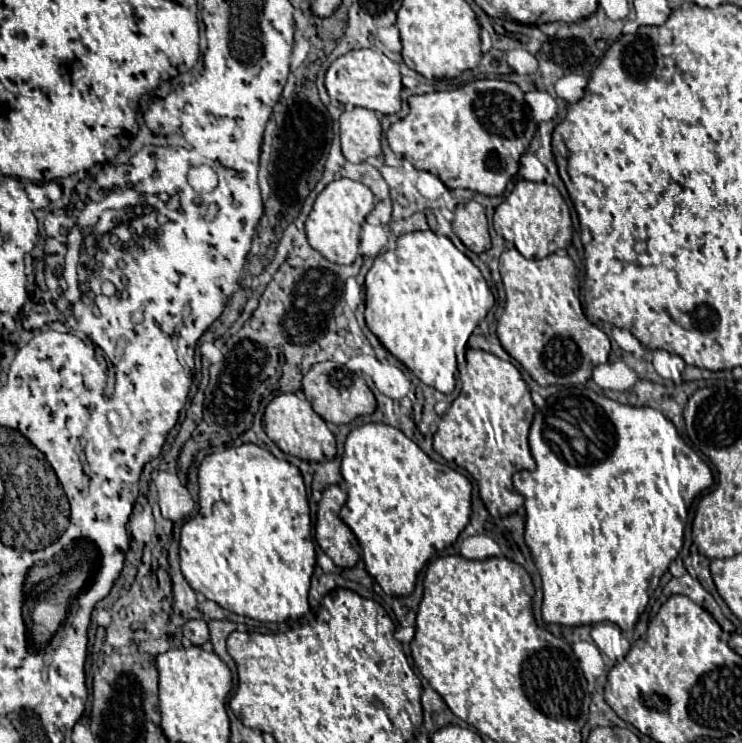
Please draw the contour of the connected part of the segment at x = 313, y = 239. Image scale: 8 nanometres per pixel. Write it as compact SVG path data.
M350 178L330 182L318 194L314 208L306 220L306 236L310 246L320 254L324 254L324 258L328 258L330 262L352 264L358 256L362 224L372 210L374 210L374 194L372 190L368 190L368 186Z

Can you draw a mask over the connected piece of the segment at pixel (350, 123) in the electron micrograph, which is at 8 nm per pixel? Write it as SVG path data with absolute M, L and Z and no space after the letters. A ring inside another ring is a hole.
M352 108L340 116L342 154L350 162L364 162L368 156L380 156L382 124L372 110Z

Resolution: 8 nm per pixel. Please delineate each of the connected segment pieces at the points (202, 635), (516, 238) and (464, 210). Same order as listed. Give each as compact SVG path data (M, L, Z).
M192 620L184 624L184 636L194 644L194 646L202 646L204 642L210 640L208 634L208 626L204 620Z
M518 180L510 196L494 212L494 228L500 228L506 248L514 246L524 258L546 258L560 248L568 248L572 240L570 210L558 192L550 184L536 184Z
M474 200L460 202L454 210L454 216L456 216L452 222L454 234L462 240L466 248L470 248L476 254L490 250L492 242L490 242L488 220L482 204Z

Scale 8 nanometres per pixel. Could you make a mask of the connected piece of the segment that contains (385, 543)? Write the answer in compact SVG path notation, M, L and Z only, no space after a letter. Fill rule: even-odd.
M364 424L354 428L346 438L342 458L342 476L348 490L348 500L340 510L340 518L350 526L362 546L366 572L376 578L382 590L390 596L410 596L418 572L440 550L456 542L472 514L470 480L446 464L428 458L410 438L388 424Z

